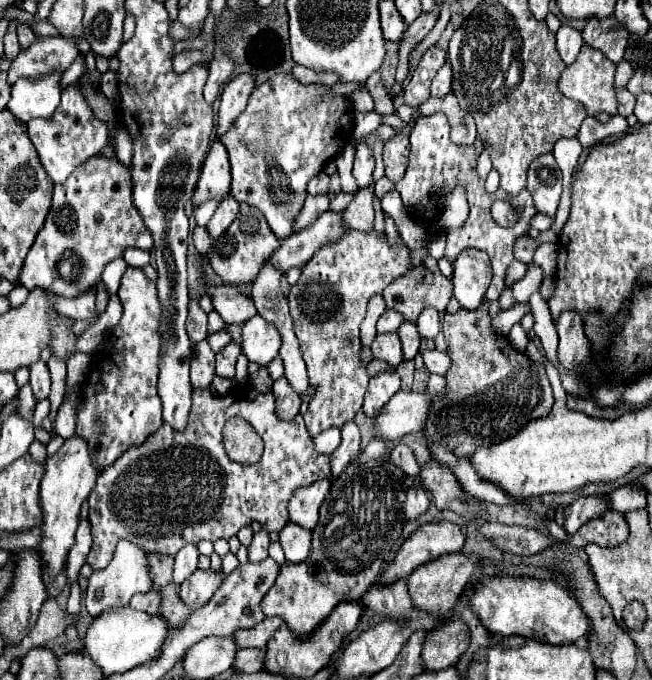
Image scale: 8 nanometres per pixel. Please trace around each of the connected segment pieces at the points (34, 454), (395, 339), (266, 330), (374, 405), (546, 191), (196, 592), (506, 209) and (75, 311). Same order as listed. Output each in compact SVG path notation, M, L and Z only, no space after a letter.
M37 440L31 444L29 454L31 454L31 458L33 458L37 464L45 464L45 462L47 462L47 450L45 450L45 446L43 446L41 442L37 442Z
M379 334L371 344L373 356L387 362L389 366L399 366L403 362L403 346L397 334Z
M255 316L243 324L243 342L241 350L245 358L253 364L269 364L281 346L279 332L273 324L263 320L263 316Z
M379 372L369 380L369 388L363 402L363 412L367 418L375 418L379 410L391 400L393 394L397 394L401 388L401 380L397 372Z
M553 154L539 156L531 162L527 172L527 190L531 192L539 214L551 218L557 214L557 206L563 192L563 180Z
M197 568L179 586L179 596L185 602L185 606L189 606L191 610L199 608L199 606L207 604L213 598L215 590L223 584L223 580L225 580L225 572L223 570L213 570L213 568L201 570L201 568Z
M497 200L497 202L493 204L493 218L495 218L501 226L513 228L513 226L517 224L517 220L519 220L517 214L519 214L519 212L513 210L513 208L511 208L507 202L503 202L503 200Z
M85 292L79 296L79 300L63 300L63 298L51 298L51 304L55 304L55 310L71 320L93 320L95 314L95 292Z

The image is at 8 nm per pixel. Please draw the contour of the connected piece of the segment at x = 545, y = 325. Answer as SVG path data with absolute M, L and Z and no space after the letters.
M541 286L531 294L529 298L529 306L531 306L531 314L535 318L535 334L539 336L541 344L543 344L543 350L545 350L545 356L557 366L557 330L553 326L553 320L551 320L551 312L547 308L547 302L543 300L541 296Z

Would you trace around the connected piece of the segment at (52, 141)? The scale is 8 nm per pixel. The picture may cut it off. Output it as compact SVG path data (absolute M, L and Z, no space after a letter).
M79 82L65 88L55 116L29 120L27 128L41 164L55 184L65 182L77 166L85 164L93 156L101 156L103 148L109 146L107 124L95 116L95 112L87 104L87 98L83 96L83 88Z

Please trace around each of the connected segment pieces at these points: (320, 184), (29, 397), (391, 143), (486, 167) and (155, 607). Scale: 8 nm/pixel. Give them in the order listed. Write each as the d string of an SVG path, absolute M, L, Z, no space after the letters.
M319 172L315 178L311 178L309 180L309 184L307 184L307 192L309 194L323 194L323 192L327 192L329 190L329 176L325 174L325 172Z
M27 382L27 384L19 390L19 404L17 404L17 410L19 410L21 416L27 416L27 420L31 420L33 410L35 410L35 404L37 404L37 400L35 400L35 396L33 396L31 384Z
M397 134L383 146L383 162L385 162L385 176L389 180L401 180L408 165L410 153L409 136Z
M483 150L483 154L479 156L479 160L477 160L477 176L481 178L481 180L485 180L487 178L487 174L491 172L491 160L489 160L489 156L487 156L487 150Z
M153 588L153 590L147 592L147 594L135 594L135 596L131 598L129 606L131 606L133 610L141 610L141 612L147 612L147 614L157 614L157 612L159 612L159 602L161 602L159 592L157 592L157 588Z

